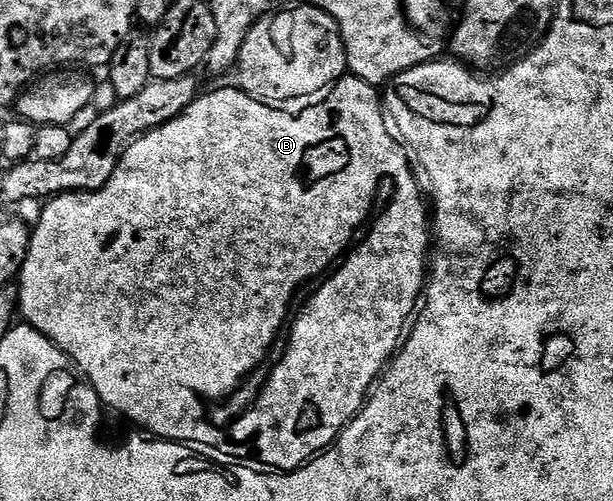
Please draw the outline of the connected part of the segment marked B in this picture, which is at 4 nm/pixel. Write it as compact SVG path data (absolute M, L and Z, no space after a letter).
M346 73L324 92L321 100L325 100L322 103L310 102L310 107L303 108L298 115L292 115L289 111L280 111L282 108L277 105L266 105L243 90L233 87L232 89L225 87L222 91L211 92L210 95L202 93L179 117L167 121L167 125L140 135L121 154L121 160L115 173L111 173L111 181L107 181L107 185L103 185L103 189L68 191L65 195L53 196L42 206L45 208L42 209L41 216L37 219L37 227L35 223L32 228L29 236L27 261L19 276L19 284L21 283L19 315L20 318L21 315L25 318L22 320L28 326L34 327L39 333L46 335L62 353L68 355L73 361L73 366L81 372L85 382L93 386L95 393L101 398L102 404L108 410L110 407L111 410L118 411L123 418L130 419L137 426L134 428L148 433L150 436L166 440L173 445L184 445L190 449L200 449L202 452L214 451L217 455L226 455L225 459L229 461L252 461L262 468L272 469L277 473L295 471L298 467L305 466L310 459L320 455L326 447L331 447L336 443L338 437L341 436L342 429L357 416L357 412L369 398L373 384L381 378L382 371L389 366L389 360L397 354L403 342L403 336L418 310L419 300L427 287L427 264L431 259L431 211L427 206L426 196L423 194L422 184L411 166L410 156L400 138L394 134L387 122L382 92L374 84Z

